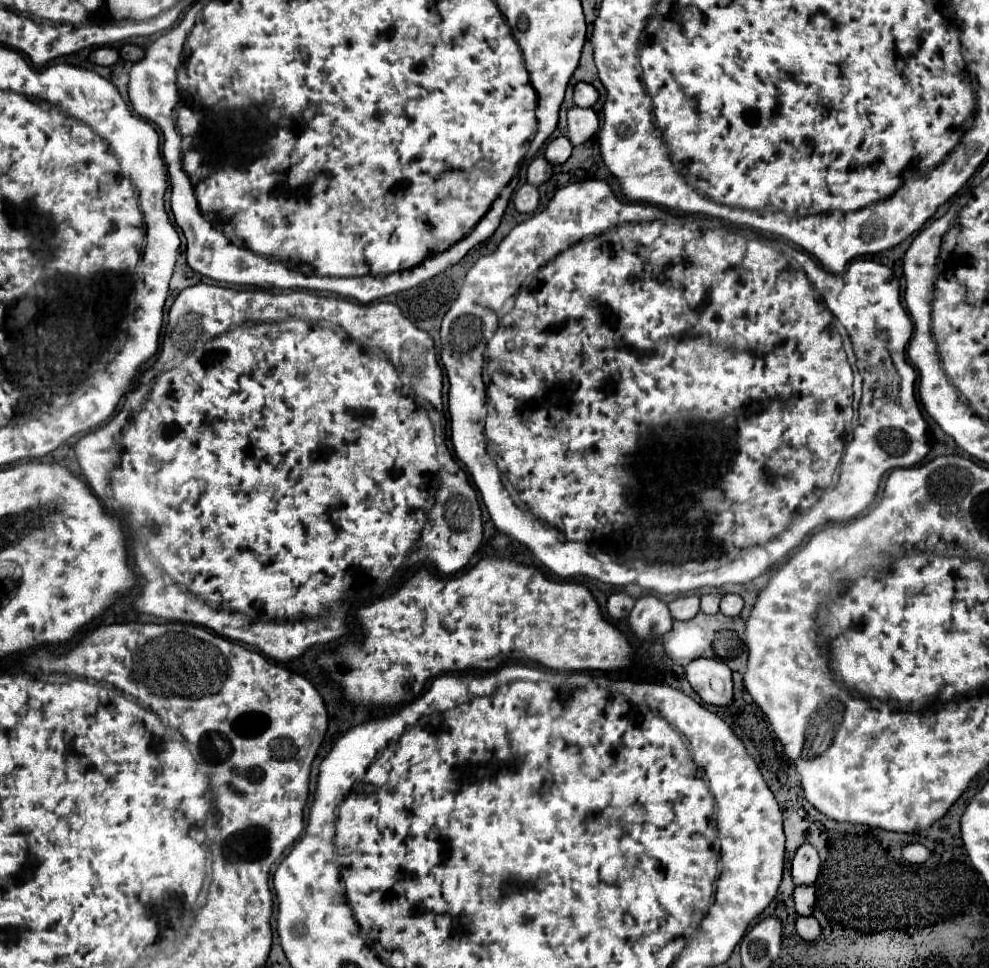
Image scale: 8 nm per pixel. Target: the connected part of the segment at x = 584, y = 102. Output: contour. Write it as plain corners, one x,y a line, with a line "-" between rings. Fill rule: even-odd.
576,83
574,89
574,103
578,107
592,107
598,99
598,91
590,83

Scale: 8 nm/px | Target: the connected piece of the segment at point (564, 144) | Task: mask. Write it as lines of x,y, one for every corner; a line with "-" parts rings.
556,137
546,145
544,157
552,163
552,165
560,165
564,163
572,153
572,143
566,137

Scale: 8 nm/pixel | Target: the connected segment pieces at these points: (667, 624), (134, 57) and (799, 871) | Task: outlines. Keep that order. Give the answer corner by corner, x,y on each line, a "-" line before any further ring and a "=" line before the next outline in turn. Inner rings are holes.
644,595
636,601
628,617
628,623
636,637
656,639
672,629
672,615
662,599
654,595
=
126,43
120,47
120,57
126,61
140,61
144,57
144,49
132,43
=
808,843
800,845
792,859
792,879
794,885
812,885
820,871
820,857
816,849

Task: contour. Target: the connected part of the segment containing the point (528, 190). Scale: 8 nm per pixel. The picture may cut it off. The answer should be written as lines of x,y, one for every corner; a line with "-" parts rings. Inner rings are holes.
530,183
522,185
514,195
514,205
520,213
532,213
538,207
538,187
532,187

